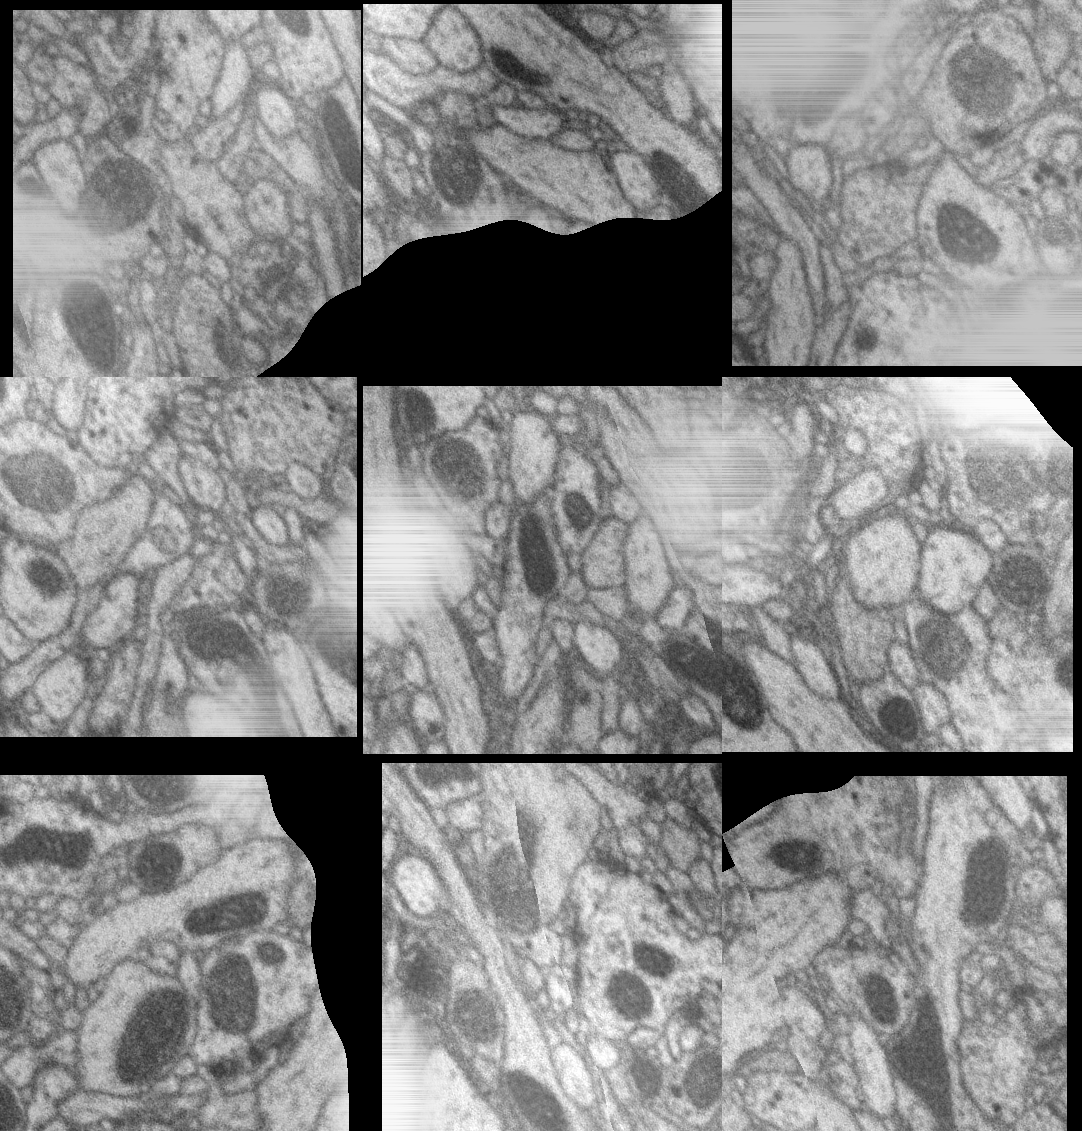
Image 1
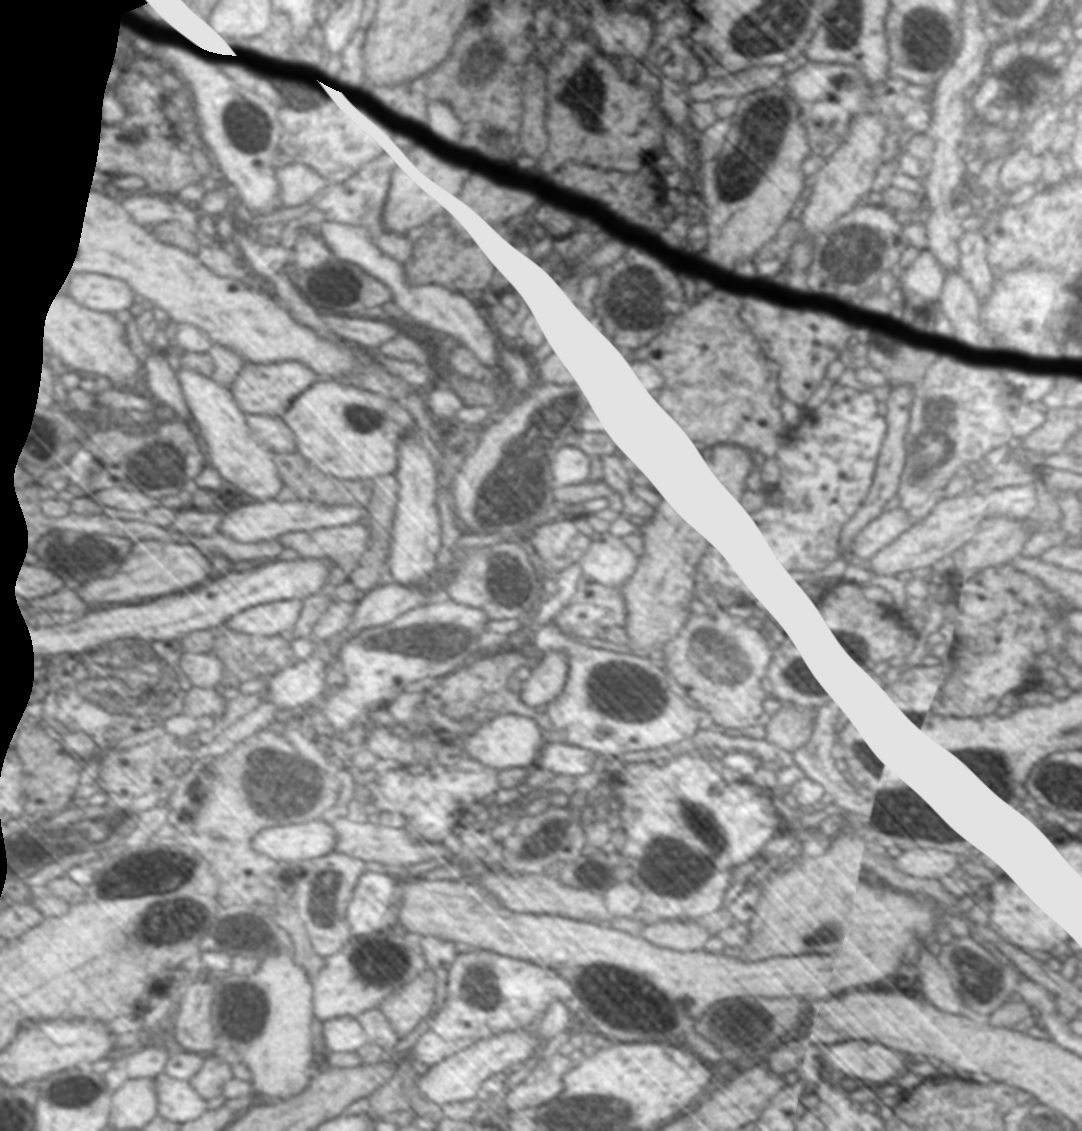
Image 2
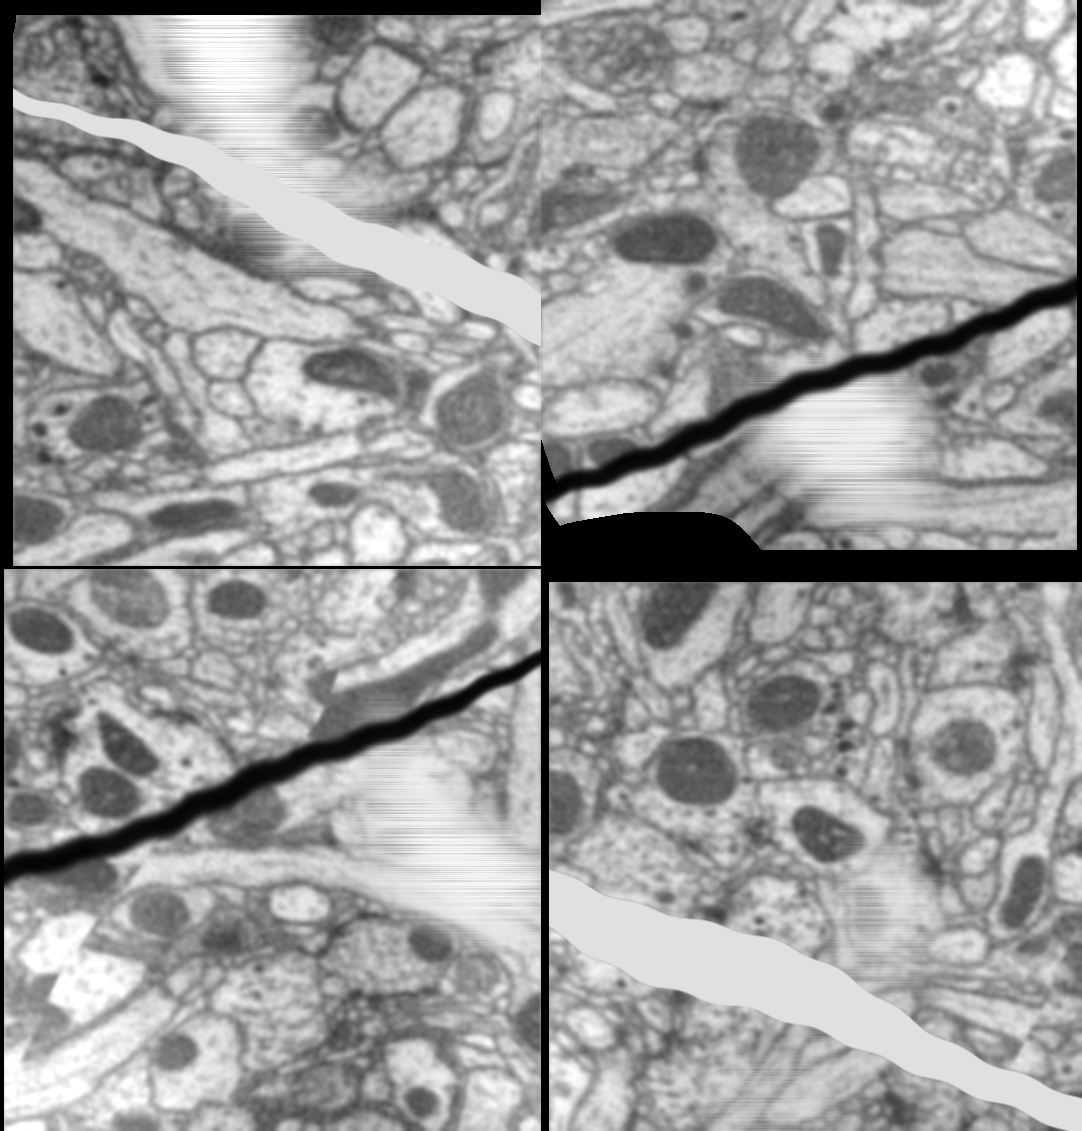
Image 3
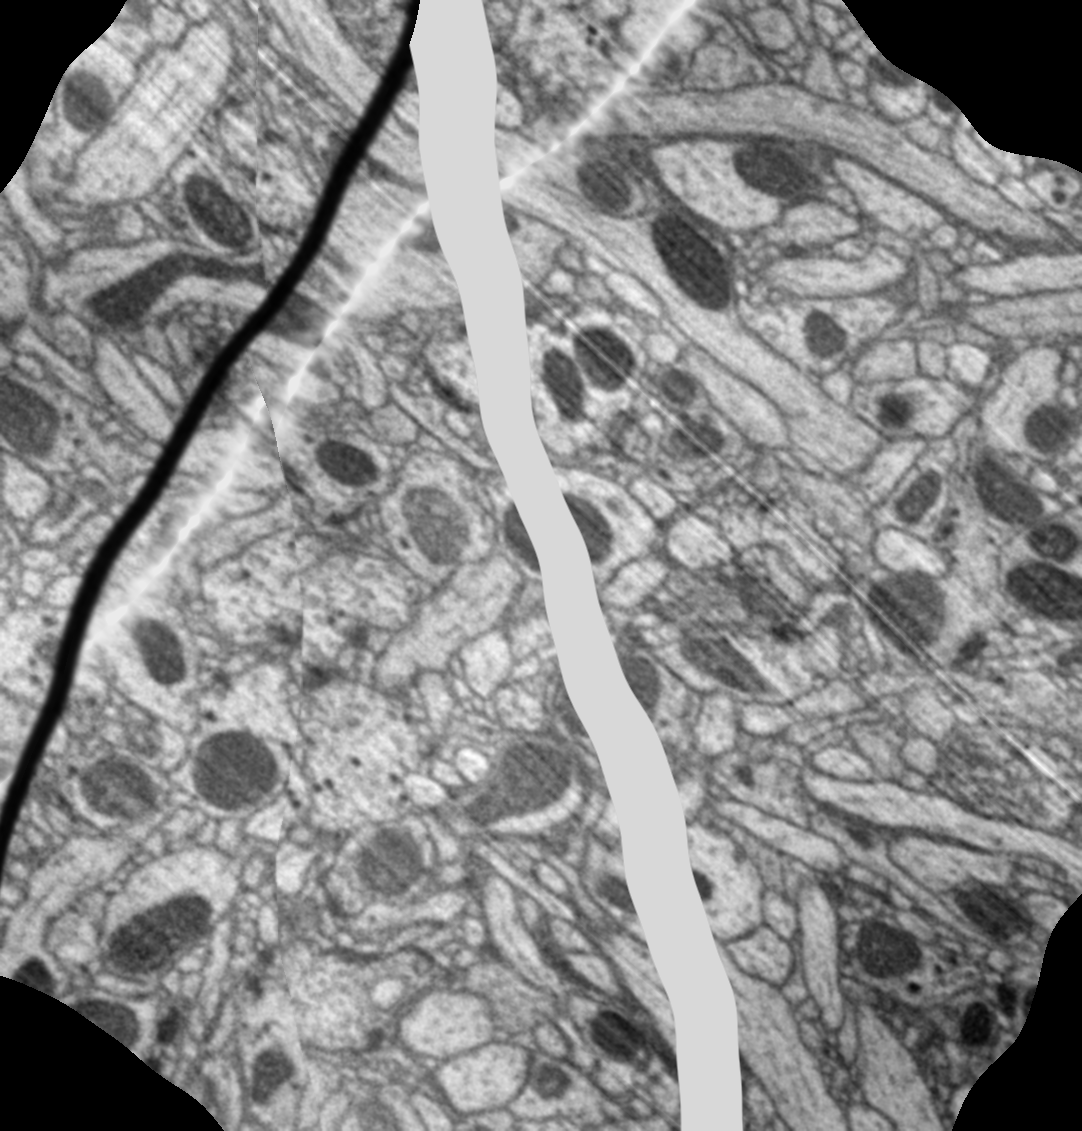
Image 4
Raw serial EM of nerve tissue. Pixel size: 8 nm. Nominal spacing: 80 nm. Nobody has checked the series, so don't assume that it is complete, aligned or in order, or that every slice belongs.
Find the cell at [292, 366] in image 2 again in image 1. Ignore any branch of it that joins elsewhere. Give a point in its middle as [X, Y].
[453, 43]

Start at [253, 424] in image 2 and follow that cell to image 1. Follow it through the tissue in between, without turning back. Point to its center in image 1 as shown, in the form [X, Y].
[412, 57]

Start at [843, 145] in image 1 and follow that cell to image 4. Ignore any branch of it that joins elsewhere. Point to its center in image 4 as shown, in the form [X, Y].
[101, 529]

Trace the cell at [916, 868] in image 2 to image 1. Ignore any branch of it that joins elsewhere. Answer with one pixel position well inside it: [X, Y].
[871, 1066]

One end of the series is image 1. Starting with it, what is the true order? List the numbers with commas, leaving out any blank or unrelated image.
1, 3, 4, 2

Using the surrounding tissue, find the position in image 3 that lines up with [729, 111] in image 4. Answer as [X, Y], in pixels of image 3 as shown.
[89, 1060]

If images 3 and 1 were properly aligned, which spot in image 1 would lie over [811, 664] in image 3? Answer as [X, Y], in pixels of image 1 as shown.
[22, 960]

